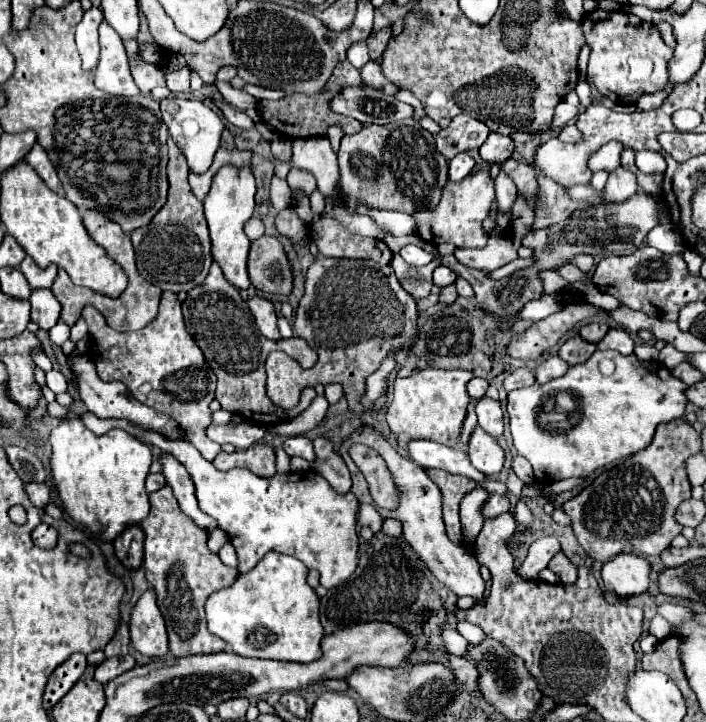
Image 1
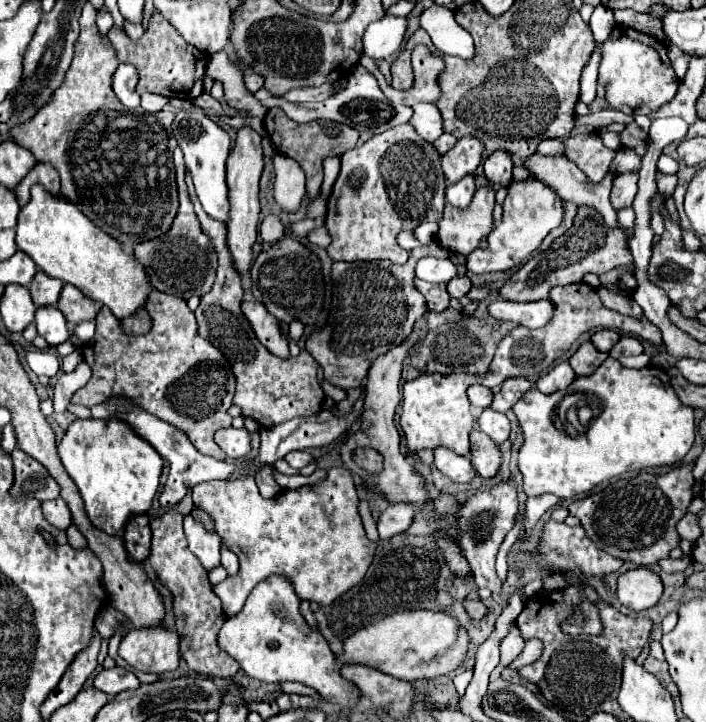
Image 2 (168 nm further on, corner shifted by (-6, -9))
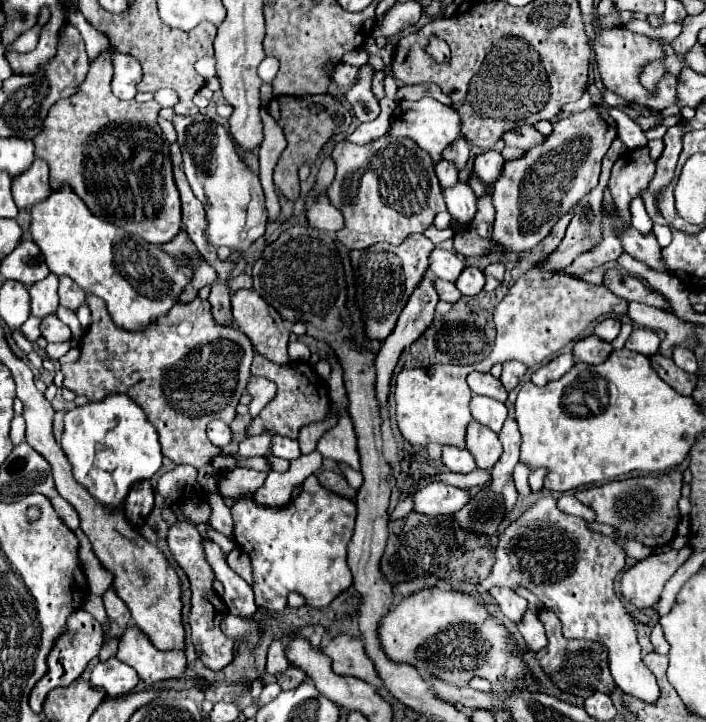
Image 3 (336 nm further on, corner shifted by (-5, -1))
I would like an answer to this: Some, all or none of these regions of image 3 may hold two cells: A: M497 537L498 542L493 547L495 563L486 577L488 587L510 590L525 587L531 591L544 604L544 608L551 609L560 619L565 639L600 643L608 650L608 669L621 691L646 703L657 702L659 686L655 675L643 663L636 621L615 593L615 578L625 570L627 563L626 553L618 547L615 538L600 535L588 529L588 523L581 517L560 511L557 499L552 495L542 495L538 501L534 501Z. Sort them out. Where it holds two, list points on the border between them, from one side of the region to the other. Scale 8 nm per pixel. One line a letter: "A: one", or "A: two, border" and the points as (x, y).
A: one

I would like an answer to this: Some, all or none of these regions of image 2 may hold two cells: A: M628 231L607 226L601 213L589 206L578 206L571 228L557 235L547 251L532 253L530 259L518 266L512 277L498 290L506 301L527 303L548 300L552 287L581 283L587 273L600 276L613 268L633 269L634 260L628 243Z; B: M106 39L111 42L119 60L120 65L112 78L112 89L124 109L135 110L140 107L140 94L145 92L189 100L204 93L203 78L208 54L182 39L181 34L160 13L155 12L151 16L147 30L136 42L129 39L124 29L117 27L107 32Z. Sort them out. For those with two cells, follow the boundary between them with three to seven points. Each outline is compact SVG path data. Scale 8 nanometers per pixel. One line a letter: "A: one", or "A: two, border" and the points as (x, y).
A: one
B: two, border (120, 64), (129, 63), (137, 72), (135, 90), (139, 94)

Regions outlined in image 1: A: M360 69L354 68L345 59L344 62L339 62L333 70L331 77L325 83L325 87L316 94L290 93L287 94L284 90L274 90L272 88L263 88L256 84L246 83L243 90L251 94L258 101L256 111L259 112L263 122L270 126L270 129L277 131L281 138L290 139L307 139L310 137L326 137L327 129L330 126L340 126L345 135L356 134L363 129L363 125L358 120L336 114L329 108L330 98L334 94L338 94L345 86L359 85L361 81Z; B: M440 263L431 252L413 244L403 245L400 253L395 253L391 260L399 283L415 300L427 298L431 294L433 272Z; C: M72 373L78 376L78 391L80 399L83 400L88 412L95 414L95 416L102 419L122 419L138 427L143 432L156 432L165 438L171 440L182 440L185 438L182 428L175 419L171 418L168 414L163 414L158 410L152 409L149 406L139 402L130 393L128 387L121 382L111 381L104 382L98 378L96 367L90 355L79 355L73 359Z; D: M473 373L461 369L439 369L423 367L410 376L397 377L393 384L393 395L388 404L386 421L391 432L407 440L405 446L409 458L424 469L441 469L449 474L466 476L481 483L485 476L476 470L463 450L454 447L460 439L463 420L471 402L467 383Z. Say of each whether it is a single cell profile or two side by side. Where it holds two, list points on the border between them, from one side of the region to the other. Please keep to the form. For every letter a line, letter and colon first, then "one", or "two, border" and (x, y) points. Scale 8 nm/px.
A: two, border (288, 94), (276, 100), (264, 98), (258, 101)
B: two, border (400, 253), (408, 263), (415, 266), (428, 264), (433, 258)
C: one
D: two, border (407, 440), (424, 438), (432, 441), (436, 440), (449, 446)

